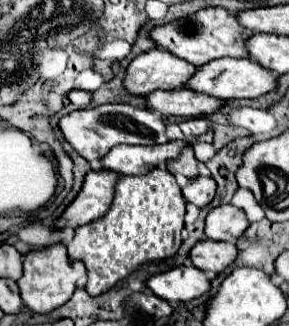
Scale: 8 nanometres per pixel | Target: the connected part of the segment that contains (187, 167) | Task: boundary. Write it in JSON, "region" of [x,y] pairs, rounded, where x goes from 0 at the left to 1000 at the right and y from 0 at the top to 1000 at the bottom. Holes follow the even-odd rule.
{"region":[[[637,454],[623,491],[595,491],[595,503],[574,503],[574,515],[540,515],[491,540],[422,540],[408,552],[401,601],[374,656],[298,693],[277,693],[249,742],[235,748],[242,798],[291,804],[304,828],[298,896],[311,908],[346,908],[374,896],[408,859],[429,859],[484,810],[588,791],[616,773],[630,748],[623,712],[637,699],[644,620],[671,626],[678,638],[706,638],[740,613],[747,595],[747,558],[734,546],[678,540],[685,497],[671,485],[671,466],[664,454]],[[588,528],[602,540],[637,540],[657,552],[630,589]]]}

